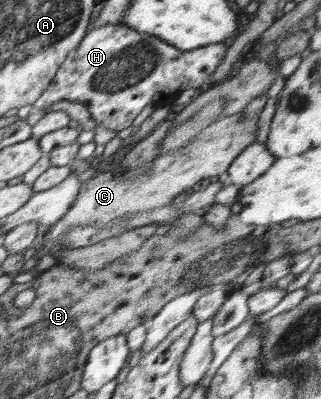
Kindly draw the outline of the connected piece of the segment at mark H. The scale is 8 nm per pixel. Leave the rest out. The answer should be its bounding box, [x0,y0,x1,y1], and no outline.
[33,23,227,132]

